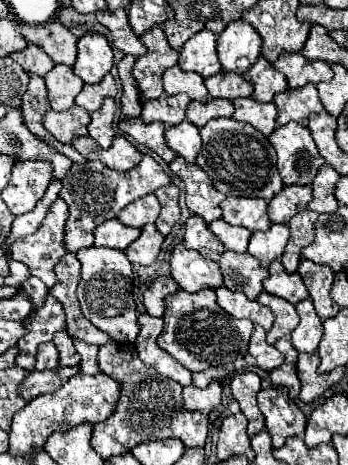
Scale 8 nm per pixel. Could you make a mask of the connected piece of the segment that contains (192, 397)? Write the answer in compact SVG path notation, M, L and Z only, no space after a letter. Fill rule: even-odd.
M218 381L210 383L206 389L198 389L194 385L184 387L184 407L188 411L200 411L200 413L210 413L214 407L220 405L220 393L222 387Z

